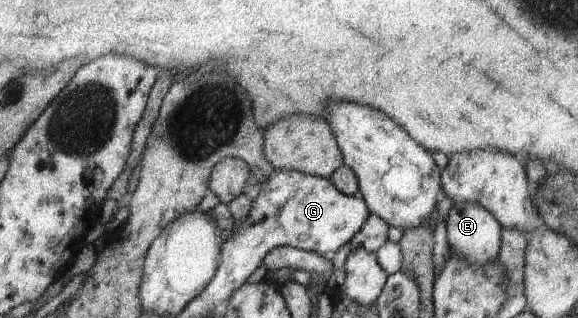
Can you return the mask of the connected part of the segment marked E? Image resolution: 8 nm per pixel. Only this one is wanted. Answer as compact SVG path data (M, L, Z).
M465 201L452 203L442 226L446 231L446 241L451 251L463 255L472 265L482 265L497 258L500 243L500 224L479 203Z

